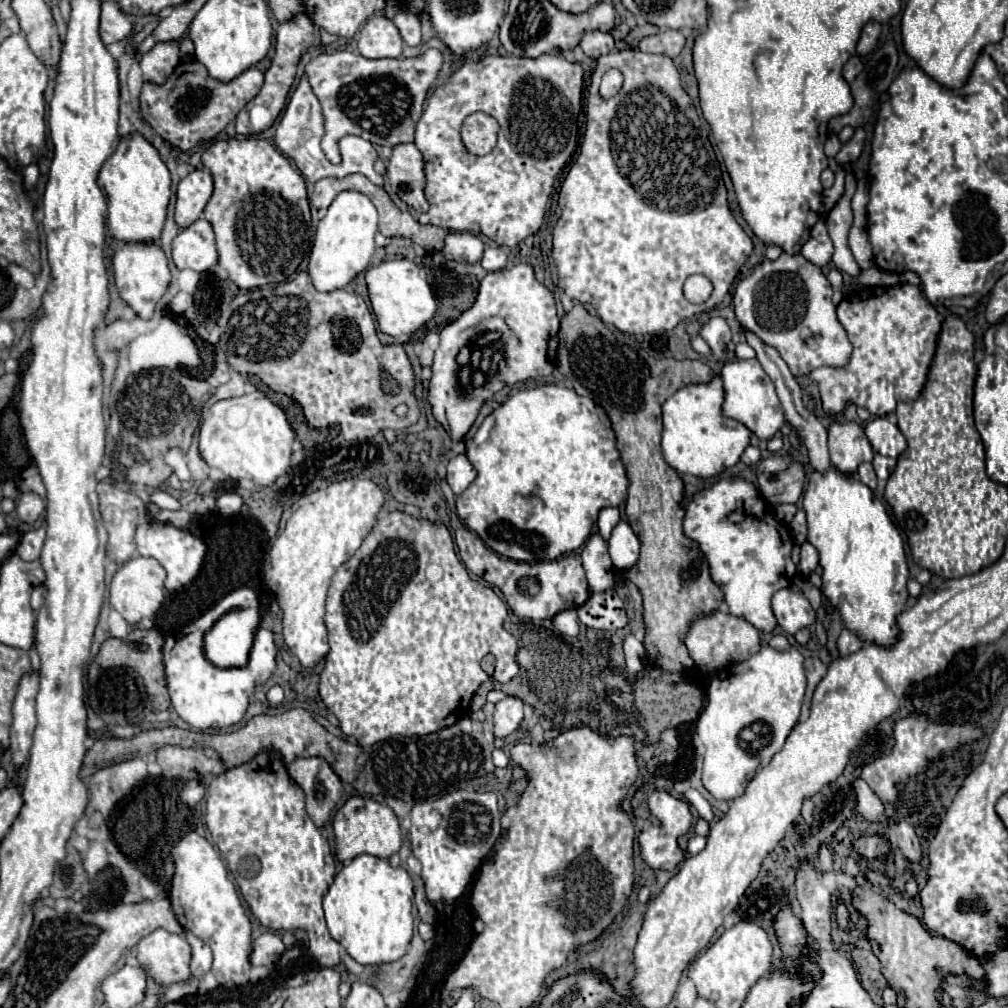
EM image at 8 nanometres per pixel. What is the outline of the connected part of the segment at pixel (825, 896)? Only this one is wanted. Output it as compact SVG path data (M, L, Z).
M806 864L798 872L796 896L802 904L802 922L806 932L818 942L830 940L830 932L832 932L830 892L820 884L820 876L810 864Z

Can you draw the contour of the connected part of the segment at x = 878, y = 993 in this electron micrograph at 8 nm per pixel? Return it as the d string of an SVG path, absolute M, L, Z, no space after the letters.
M852 950L852 962L856 962L858 966L858 974L860 974L860 984L864 986L864 990L868 990L868 994L872 996L872 1000L876 1004L882 1006L882 992L888 986L884 974L882 974L882 966L880 962L872 960L872 952L866 950Z

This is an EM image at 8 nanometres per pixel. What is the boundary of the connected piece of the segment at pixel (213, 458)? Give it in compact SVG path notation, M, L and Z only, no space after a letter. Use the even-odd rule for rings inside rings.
M254 390L240 398L220 400L210 408L210 414L200 428L200 454L208 466L222 470L232 480L252 480L260 486L270 486L286 472L294 438L296 434L282 408Z

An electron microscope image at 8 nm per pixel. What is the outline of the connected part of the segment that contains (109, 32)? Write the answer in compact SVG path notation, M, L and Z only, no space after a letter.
M102 2L100 36L106 46L128 40L132 36L132 22L130 22L128 14L124 14L118 8L118 4L114 4L114 2Z

